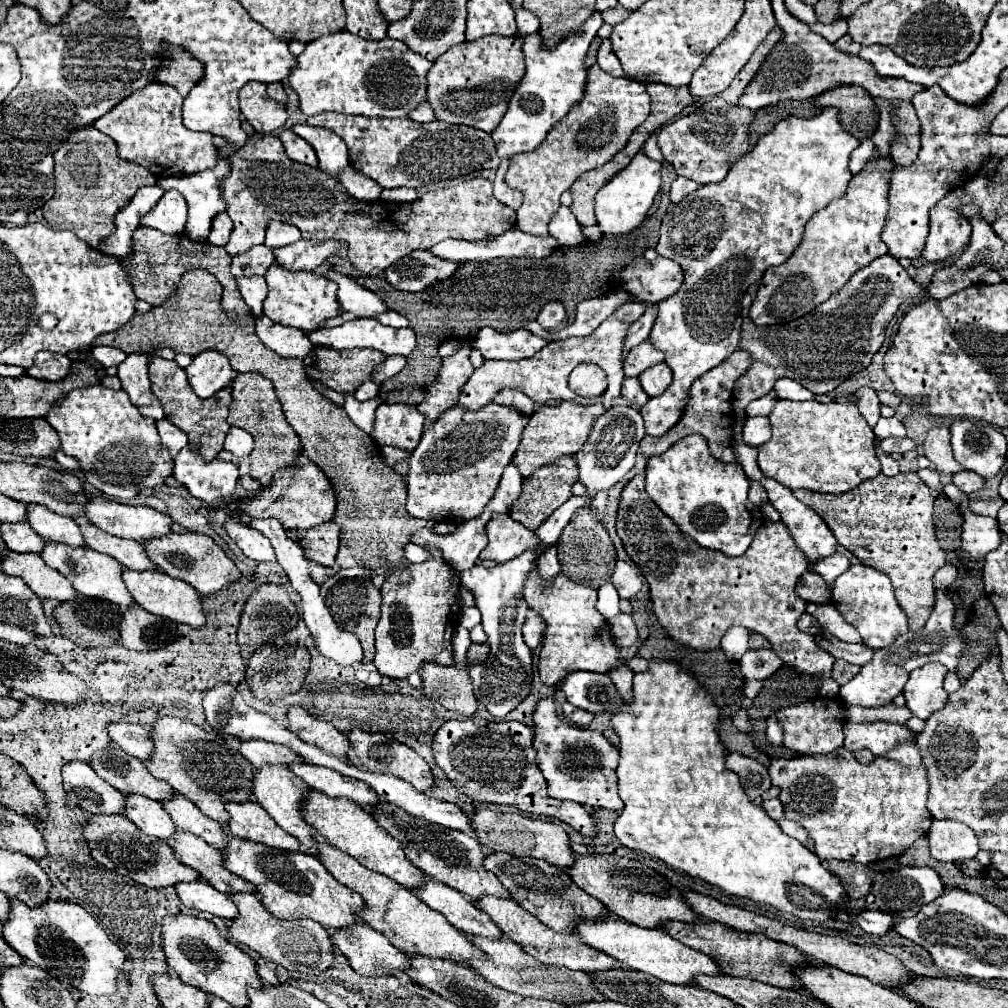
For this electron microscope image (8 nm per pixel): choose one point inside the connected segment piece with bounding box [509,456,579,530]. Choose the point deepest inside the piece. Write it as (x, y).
(543, 492)

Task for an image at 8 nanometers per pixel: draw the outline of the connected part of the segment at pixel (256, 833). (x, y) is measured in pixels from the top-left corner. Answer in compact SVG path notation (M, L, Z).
M229 802L227 812L231 814L229 832L235 838L259 842L259 844L281 848L287 852L299 850L299 842L291 834L287 834L283 828L279 828L277 822L257 802L245 802L245 804Z

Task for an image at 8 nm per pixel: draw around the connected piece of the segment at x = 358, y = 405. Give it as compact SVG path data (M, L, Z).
M343 394L345 396L345 412L349 414L349 418L361 428L365 430L367 434L371 432L371 424L373 424L373 418L375 418L375 408L381 404L379 398L373 398L373 400L367 400L367 402L359 402L355 400L353 394Z

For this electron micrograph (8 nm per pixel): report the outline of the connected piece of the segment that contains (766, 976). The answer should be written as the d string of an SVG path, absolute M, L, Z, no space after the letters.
M697 920L691 924L663 922L663 928L681 944L687 944L689 948L699 950L699 952L711 956L713 960L717 960L723 974L759 980L763 984L771 984L777 988L799 990L799 982L795 982L795 974L791 974L791 970L787 970L787 966L795 966L795 962L809 962L807 956L803 956L803 952L795 950L791 944L781 944L777 940L769 940L763 934L741 932L741 930L729 928L719 922L705 922L705 920Z

